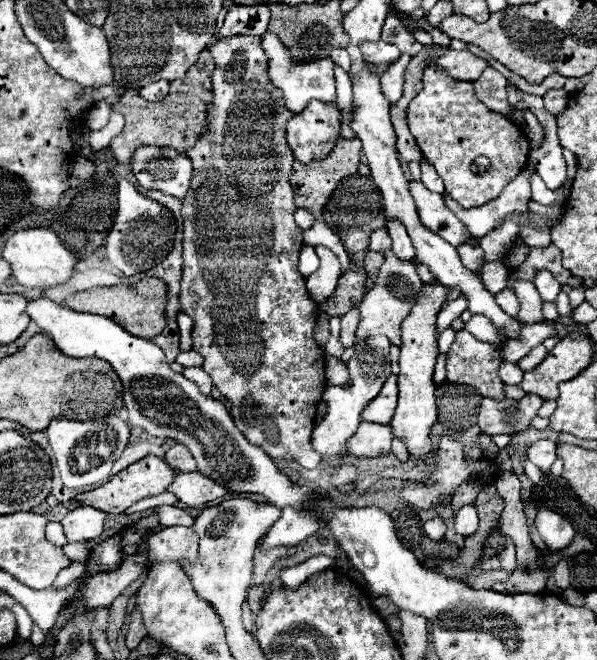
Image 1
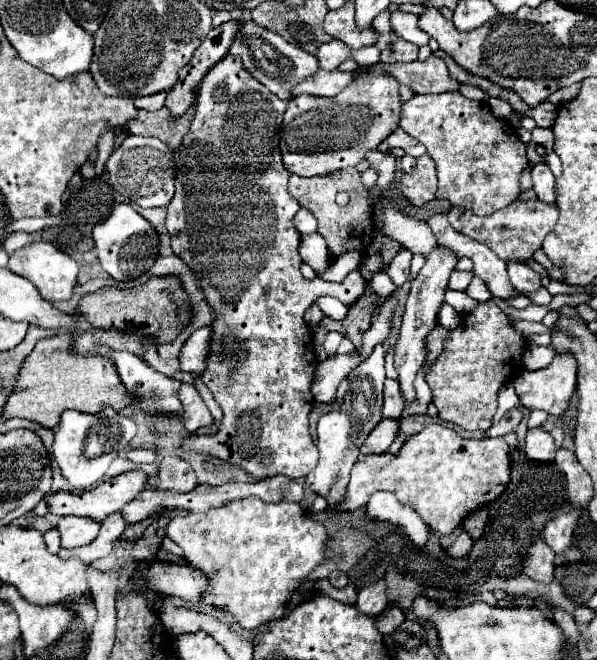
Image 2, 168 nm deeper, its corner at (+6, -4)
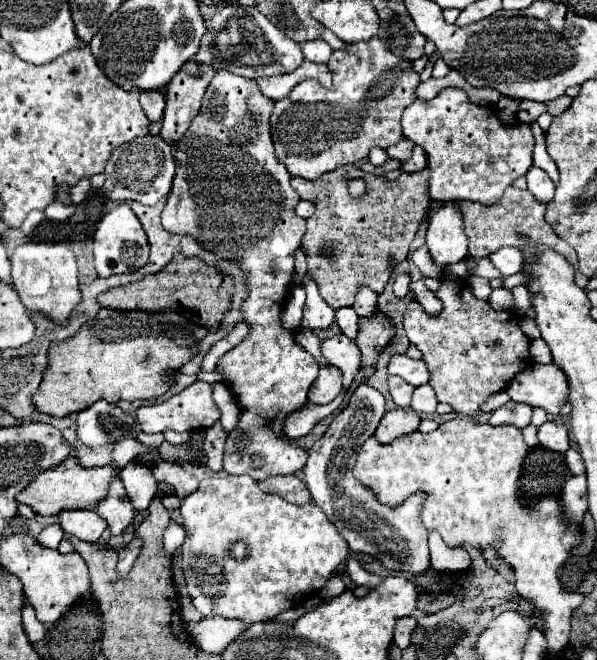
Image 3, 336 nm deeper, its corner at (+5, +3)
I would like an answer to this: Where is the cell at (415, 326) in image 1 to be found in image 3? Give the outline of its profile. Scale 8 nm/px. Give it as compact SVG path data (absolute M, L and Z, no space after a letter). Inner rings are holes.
M446 201L428 217L426 245L438 265L452 265L468 255L458 201Z

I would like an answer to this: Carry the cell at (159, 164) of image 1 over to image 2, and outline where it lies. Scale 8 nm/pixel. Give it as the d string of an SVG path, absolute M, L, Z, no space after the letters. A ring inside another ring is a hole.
M127 136L121 146L107 160L107 172L111 186L123 194L129 202L151 208L151 206L167 206L175 194L175 164L171 150L157 138L145 136Z

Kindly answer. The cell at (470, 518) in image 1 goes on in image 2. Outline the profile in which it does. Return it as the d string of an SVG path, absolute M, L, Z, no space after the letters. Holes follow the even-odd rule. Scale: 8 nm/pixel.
M461 530L461 534L459 534L459 536L457 536L457 540L453 542L453 546L451 546L451 548L447 548L447 554L449 554L449 556L453 556L453 558L459 558L459 556L469 554L471 546L473 546L471 536L467 534L467 530Z

